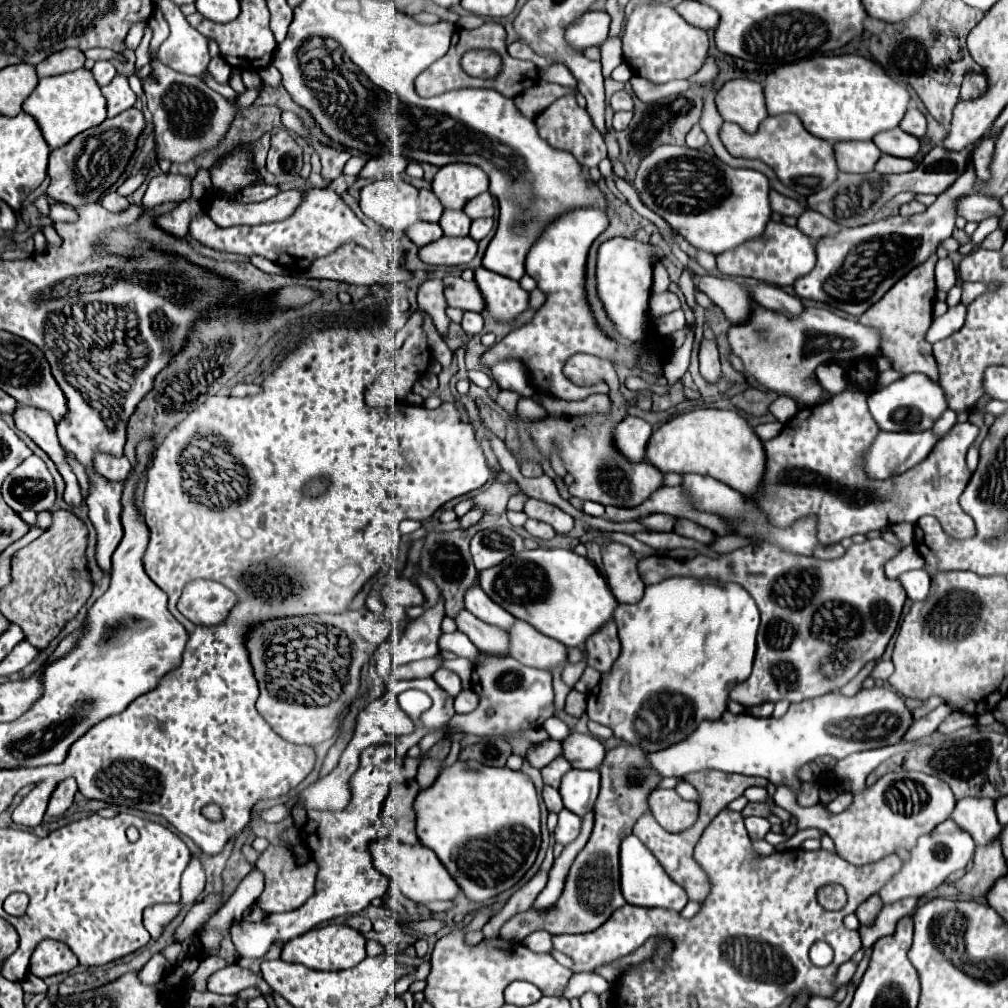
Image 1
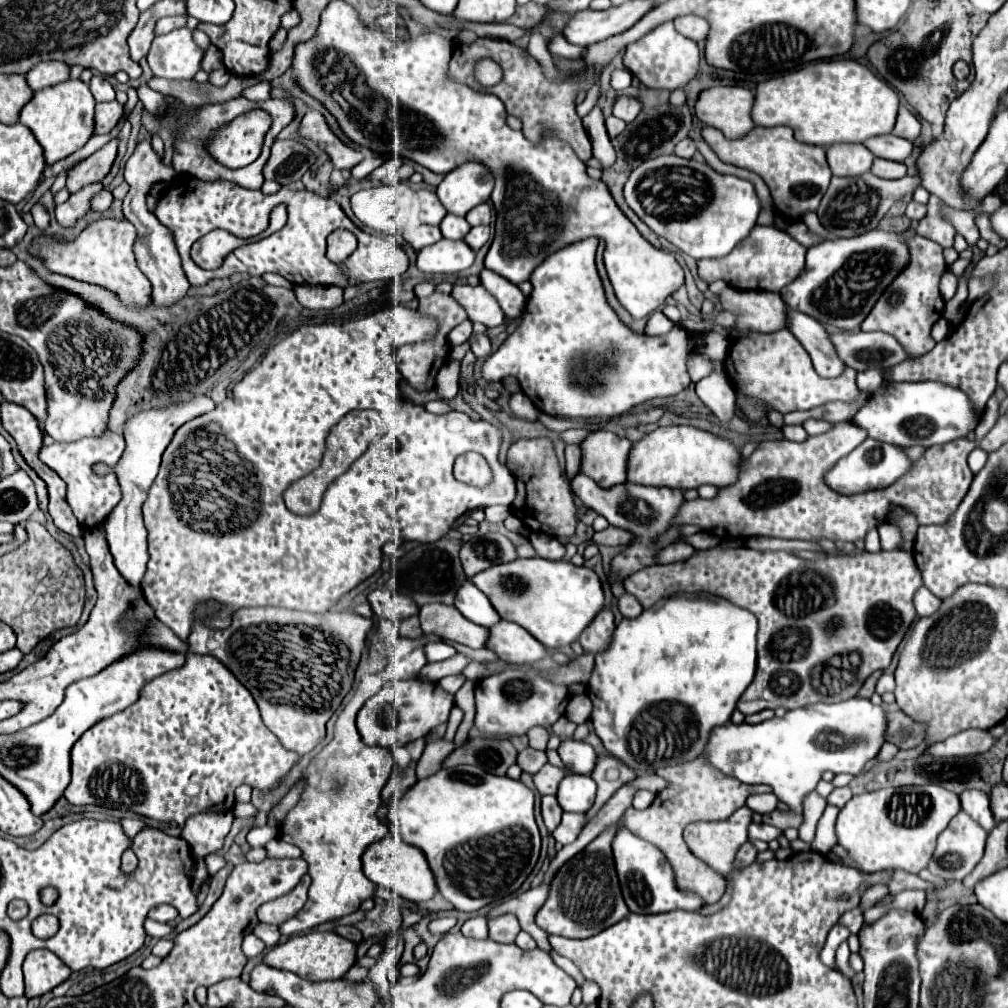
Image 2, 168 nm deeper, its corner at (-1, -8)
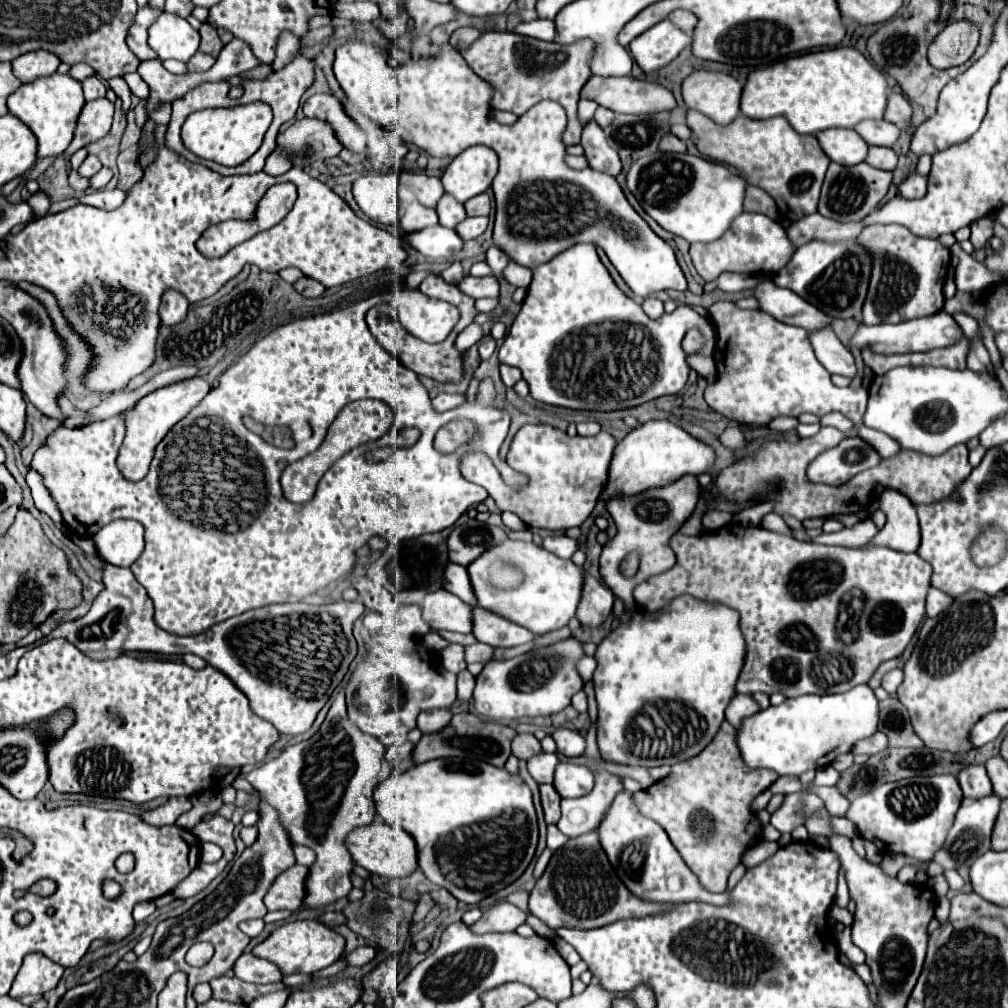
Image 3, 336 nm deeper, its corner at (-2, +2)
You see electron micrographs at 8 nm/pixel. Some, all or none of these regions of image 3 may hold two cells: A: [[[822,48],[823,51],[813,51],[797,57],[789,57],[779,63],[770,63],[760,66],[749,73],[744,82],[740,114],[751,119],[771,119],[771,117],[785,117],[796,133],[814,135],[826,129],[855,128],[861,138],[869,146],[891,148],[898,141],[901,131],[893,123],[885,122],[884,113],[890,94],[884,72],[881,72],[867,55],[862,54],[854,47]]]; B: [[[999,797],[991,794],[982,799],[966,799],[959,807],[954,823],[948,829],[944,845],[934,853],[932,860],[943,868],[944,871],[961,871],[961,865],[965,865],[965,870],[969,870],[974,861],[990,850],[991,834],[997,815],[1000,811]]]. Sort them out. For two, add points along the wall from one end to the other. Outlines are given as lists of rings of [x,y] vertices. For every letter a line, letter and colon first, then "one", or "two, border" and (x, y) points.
A: two, border (883, 118), (866, 119), (853, 127)
B: one

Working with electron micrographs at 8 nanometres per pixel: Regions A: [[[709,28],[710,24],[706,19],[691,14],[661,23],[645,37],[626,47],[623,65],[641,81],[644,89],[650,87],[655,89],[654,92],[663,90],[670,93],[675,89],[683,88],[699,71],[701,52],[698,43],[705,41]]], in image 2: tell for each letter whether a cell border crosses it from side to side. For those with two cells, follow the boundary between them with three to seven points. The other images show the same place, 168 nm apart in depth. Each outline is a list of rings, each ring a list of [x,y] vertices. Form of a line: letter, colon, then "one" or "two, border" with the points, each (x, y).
A: two, border (673, 21), (673, 26), (678, 32), (697, 44)

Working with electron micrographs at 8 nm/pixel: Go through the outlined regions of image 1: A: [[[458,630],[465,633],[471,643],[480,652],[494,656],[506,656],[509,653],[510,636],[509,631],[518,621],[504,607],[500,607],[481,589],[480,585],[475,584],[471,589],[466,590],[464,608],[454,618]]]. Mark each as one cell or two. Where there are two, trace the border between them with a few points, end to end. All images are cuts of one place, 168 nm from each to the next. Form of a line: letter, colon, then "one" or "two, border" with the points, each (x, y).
A: two, border (464, 608), (480, 620), (494, 624), (507, 632)

